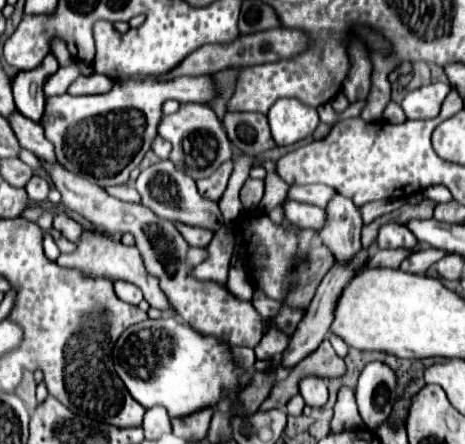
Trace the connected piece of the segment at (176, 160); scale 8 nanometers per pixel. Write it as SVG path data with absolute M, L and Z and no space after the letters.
M196 102L182 104L176 114L162 118L162 122L158 126L158 134L164 136L172 144L172 152L170 152L168 160L172 164L176 164L178 170L182 170L184 174L188 174L194 180L214 174L224 160L232 158L230 140L222 128L220 120L216 118L214 110L206 104L196 104Z

